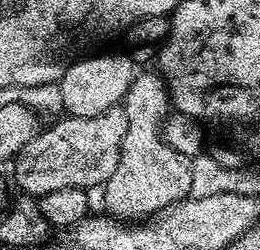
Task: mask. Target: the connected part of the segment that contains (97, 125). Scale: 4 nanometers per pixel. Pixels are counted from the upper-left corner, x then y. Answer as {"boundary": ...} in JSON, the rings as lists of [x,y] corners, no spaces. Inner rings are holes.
{"boundary":[[[122,107],[102,111],[93,117],[61,116],[49,129],[41,128],[24,150],[16,154],[16,185],[21,194],[37,199],[50,191],[62,191],[62,187],[78,187],[95,190],[103,187],[114,175],[122,151],[122,141],[126,139],[126,111]]]}

